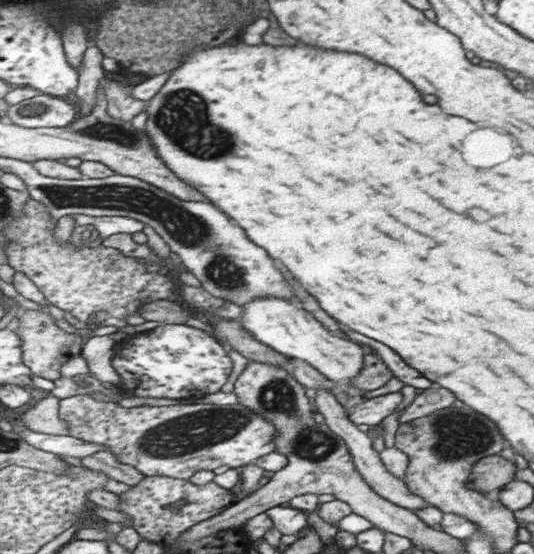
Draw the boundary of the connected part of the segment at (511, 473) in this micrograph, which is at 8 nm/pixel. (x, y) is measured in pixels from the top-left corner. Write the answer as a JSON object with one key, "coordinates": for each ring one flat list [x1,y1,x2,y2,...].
{"coordinates":[[489,455,473,464,467,484,486,493,489,490,500,489,514,480,515,472,513,460,503,459,499,455]]}

